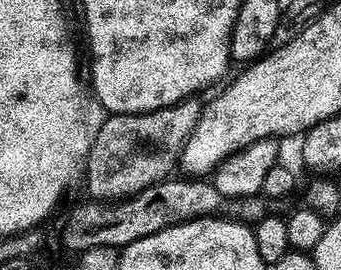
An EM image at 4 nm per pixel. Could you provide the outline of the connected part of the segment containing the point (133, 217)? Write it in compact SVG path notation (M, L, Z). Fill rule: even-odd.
M167 177L153 183L148 189L136 193L130 199L121 201L85 201L66 219L62 227L60 243L66 251L81 253L93 247L127 247L140 237L148 237L152 233L160 233L160 229L168 229L172 225L187 223L193 219L214 217L222 206L226 206L225 214L239 223L253 225L268 214L268 203L261 194L226 199L213 182L202 177Z

